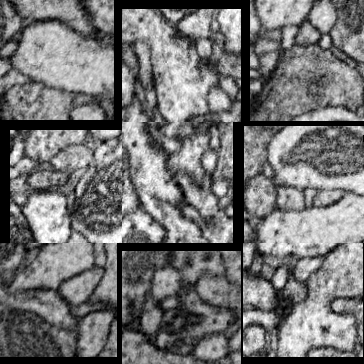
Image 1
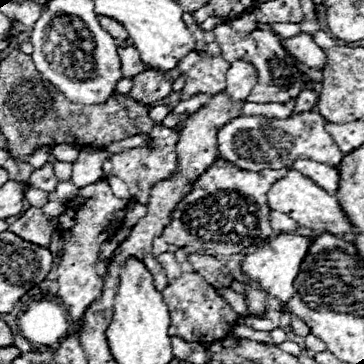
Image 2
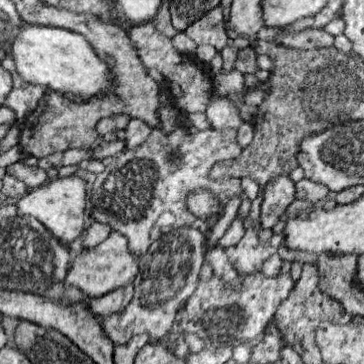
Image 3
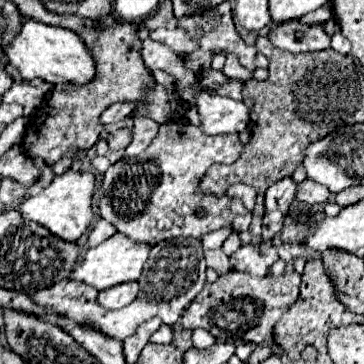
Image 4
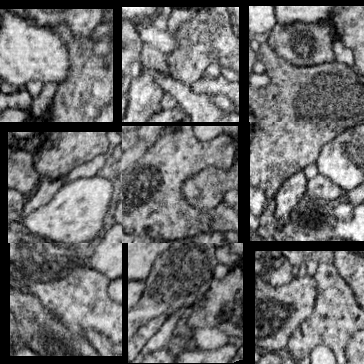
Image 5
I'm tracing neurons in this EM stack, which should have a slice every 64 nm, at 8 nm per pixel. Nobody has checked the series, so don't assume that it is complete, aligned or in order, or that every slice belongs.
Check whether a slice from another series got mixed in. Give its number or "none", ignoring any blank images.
none

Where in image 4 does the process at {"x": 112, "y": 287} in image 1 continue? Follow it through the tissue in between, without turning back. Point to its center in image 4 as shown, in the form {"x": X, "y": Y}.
{"x": 176, "y": 270}

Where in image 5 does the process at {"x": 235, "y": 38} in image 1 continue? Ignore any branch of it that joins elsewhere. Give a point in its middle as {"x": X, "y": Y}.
{"x": 258, "y": 12}

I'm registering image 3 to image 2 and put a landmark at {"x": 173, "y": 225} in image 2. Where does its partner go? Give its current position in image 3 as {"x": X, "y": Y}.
{"x": 143, "y": 151}

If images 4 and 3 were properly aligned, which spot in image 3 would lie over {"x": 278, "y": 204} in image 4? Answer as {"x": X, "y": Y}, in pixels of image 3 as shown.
{"x": 279, "y": 198}

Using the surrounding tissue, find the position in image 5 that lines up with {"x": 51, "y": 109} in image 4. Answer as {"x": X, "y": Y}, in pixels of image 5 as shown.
{"x": 47, "y": 116}

